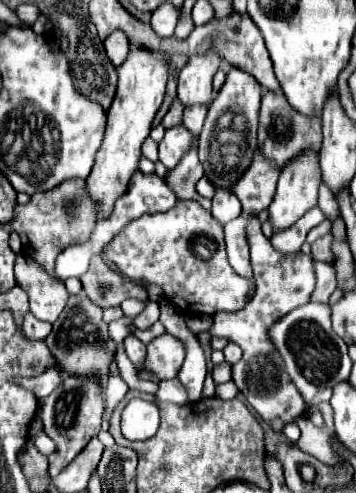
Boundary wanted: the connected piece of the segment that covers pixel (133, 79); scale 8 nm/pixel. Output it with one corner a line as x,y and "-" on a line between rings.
134,46
130,48
126,62
118,68
118,92
114,104
108,110
104,142
96,154
94,168
86,178
86,192
96,206
98,220
110,218
110,212
114,210
114,200
126,194
130,178
138,170
138,160
142,156
140,148
150,134
156,112
160,110
166,90
166,78
168,78
166,56
162,56
160,52
148,52

